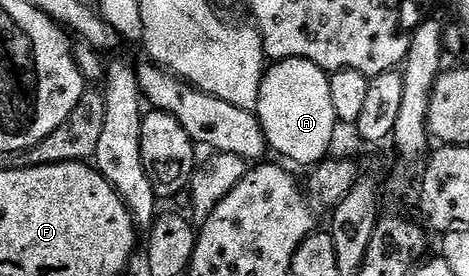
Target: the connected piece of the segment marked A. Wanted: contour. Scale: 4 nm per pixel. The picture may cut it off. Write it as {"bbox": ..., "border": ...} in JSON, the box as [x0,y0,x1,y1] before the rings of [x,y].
{"bbox":[257,60,337,166],"border":[[[280,60],[264,71],[257,115],[267,139],[267,147],[272,153],[280,152],[285,159],[292,160],[295,164],[307,164],[306,166],[314,166],[328,159],[330,152],[327,151],[335,140],[335,128],[337,129],[333,94],[329,94],[330,85],[330,75],[308,60]]]}

